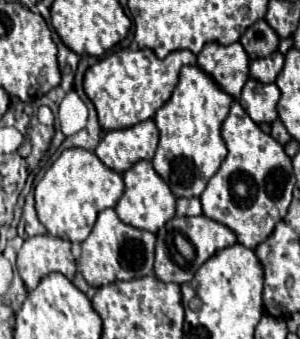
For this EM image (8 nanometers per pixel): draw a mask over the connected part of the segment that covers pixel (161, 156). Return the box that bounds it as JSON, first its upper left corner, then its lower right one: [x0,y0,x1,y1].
[152,66,232,198]

